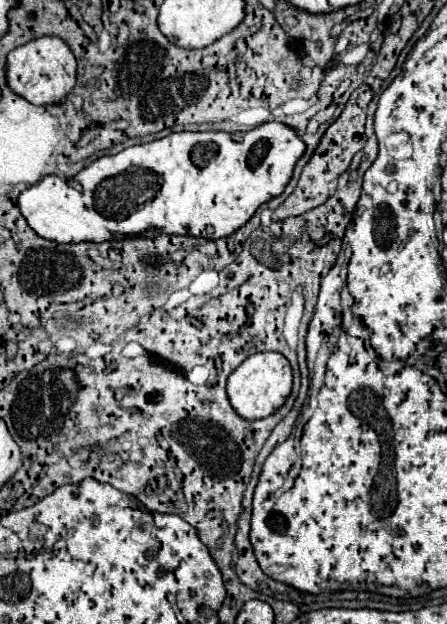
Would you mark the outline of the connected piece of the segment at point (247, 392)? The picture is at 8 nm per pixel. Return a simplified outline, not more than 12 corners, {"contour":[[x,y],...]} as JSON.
{"contour":[[280,352],[248,356],[228,378],[246,420],[274,414],[292,390]]}

